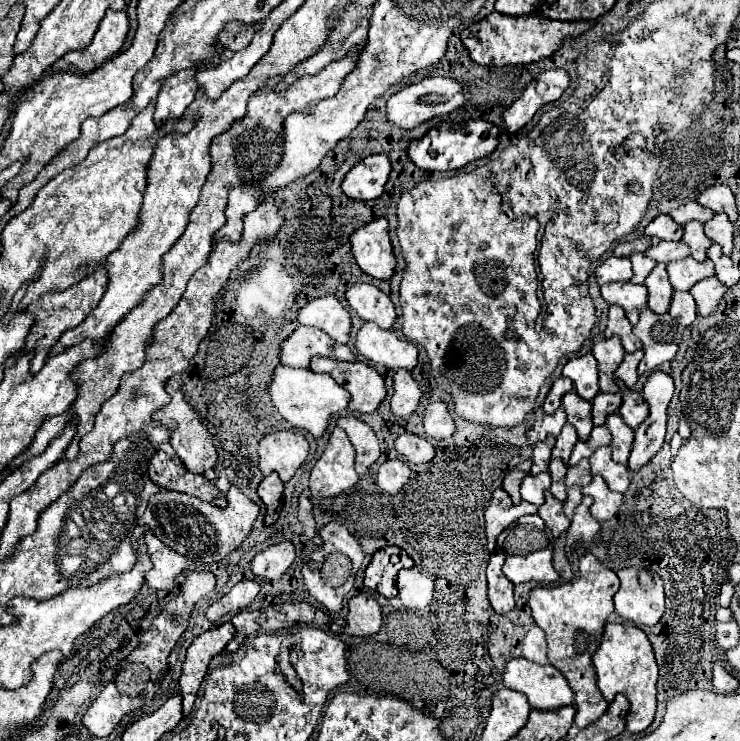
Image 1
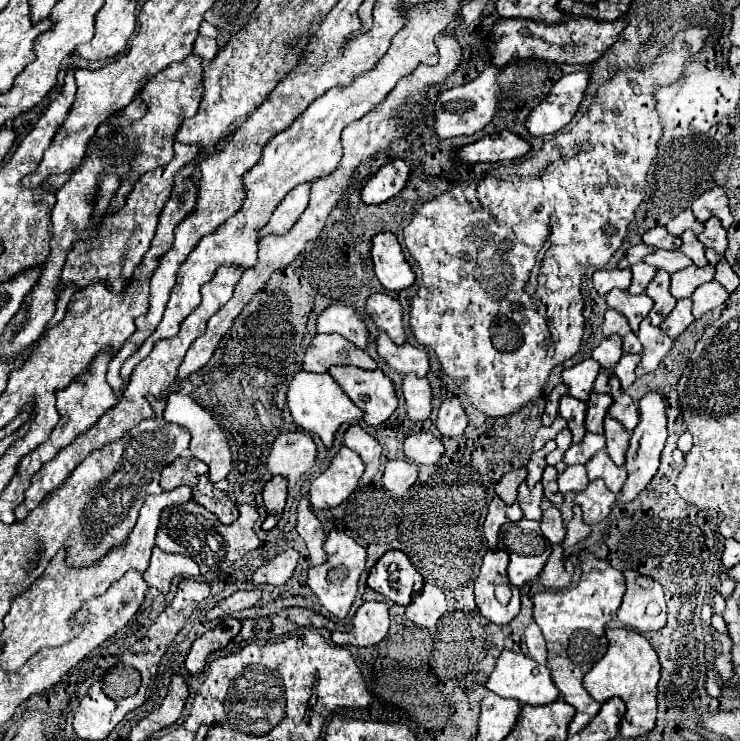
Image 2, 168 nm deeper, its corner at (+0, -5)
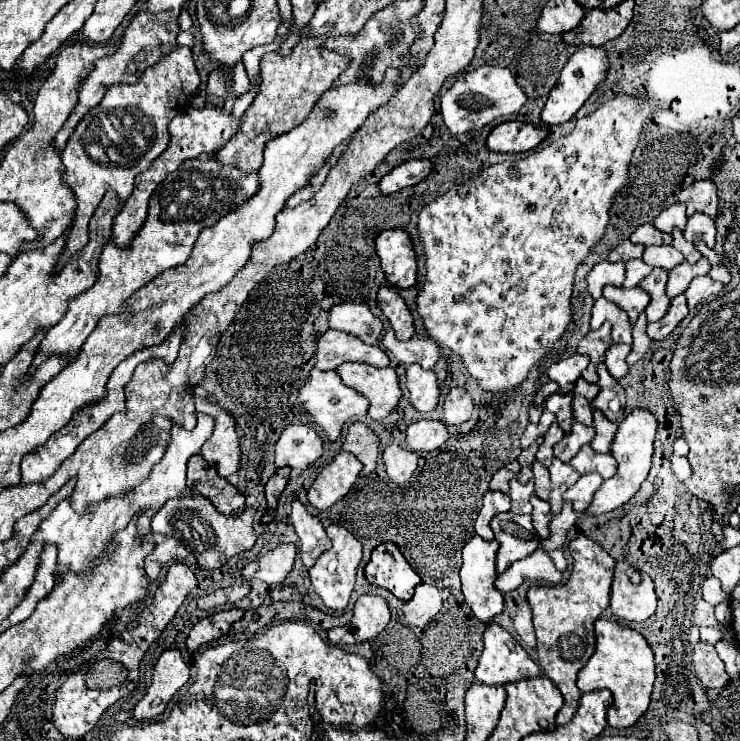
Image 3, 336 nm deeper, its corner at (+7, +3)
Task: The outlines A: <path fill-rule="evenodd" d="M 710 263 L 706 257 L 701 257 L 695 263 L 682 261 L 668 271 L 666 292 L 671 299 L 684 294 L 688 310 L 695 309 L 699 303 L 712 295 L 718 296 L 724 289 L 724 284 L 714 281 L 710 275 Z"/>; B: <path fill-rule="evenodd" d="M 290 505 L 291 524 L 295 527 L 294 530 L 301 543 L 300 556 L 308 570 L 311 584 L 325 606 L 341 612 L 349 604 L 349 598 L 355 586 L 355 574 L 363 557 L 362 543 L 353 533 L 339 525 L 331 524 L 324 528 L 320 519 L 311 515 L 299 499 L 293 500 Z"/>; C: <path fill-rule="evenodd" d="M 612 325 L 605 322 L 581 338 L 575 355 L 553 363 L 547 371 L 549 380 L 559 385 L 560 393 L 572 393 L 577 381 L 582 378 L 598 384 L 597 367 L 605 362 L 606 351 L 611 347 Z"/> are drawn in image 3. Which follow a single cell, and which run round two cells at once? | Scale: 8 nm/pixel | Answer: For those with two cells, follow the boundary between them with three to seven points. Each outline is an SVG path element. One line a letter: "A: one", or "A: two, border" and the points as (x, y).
A: two, border (707, 274), (697, 276), (688, 285), (684, 294)
B: two, border (326, 528), (325, 532), (331, 544), (307, 569)
C: two, border (578, 352), (589, 358), (588, 364), (581, 372), (582, 377)

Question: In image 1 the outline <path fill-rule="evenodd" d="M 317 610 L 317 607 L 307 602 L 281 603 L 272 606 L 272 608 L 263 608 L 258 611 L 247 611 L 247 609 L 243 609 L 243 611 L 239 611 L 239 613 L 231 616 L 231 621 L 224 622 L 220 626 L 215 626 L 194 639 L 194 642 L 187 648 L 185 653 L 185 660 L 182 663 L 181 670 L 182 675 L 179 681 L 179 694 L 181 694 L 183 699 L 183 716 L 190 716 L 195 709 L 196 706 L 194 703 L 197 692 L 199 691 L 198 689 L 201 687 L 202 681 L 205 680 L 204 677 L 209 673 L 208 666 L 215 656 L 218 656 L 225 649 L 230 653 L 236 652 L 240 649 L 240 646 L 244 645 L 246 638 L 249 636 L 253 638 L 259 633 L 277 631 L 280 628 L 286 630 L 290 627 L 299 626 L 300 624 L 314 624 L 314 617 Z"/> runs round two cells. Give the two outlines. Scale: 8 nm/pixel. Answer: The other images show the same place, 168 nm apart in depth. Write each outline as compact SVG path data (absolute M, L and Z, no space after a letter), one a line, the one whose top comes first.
M307 602L281 603L272 608L263 608L258 611L239 611L231 616L231 624L234 625L236 637L227 644L227 652L236 652L244 645L246 638L263 632L286 630L300 624L314 624L315 613L318 608Z
M228 621L202 633L187 648L179 681L183 716L190 716L196 707L194 703L197 692L205 680L204 677L209 673L210 661L223 652L234 637L236 637L234 625Z

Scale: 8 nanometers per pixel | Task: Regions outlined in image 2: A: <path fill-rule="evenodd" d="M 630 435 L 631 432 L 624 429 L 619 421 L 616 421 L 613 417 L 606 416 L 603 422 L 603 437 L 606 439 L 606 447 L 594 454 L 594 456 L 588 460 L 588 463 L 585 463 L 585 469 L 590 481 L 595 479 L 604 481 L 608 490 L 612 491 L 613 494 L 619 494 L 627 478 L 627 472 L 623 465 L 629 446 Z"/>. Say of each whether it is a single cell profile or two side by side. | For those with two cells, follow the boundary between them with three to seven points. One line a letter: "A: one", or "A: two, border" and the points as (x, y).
A: two, border (605, 448), (609, 458), (622, 466)

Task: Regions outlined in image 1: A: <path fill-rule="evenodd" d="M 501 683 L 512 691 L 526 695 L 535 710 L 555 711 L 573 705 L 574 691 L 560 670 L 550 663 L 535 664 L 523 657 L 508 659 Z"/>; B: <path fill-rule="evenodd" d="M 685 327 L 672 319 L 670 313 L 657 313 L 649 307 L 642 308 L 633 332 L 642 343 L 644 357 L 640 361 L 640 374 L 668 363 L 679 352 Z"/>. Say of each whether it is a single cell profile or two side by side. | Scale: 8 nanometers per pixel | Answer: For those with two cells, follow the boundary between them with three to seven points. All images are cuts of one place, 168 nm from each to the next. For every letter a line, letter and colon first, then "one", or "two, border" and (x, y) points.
A: one
B: one

